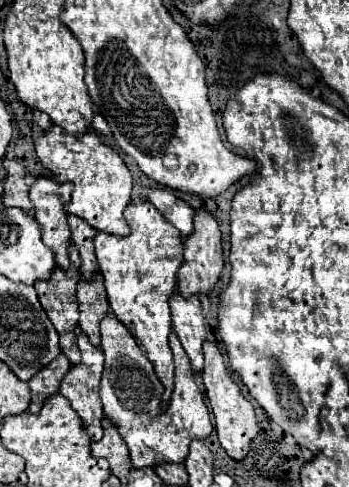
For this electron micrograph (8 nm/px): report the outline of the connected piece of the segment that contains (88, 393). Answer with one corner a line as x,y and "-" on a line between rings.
77,330
77,342
79,342
79,350
81,350
81,362
73,364
69,368
69,372
63,376
59,392
71,402
73,410
81,416
91,440
99,440
101,434
103,434
103,430
101,430
103,406
101,406
101,400
99,400
99,380
101,380
101,370
103,370
103,352
97,346
93,346
89,342
89,338
85,338
83,330

